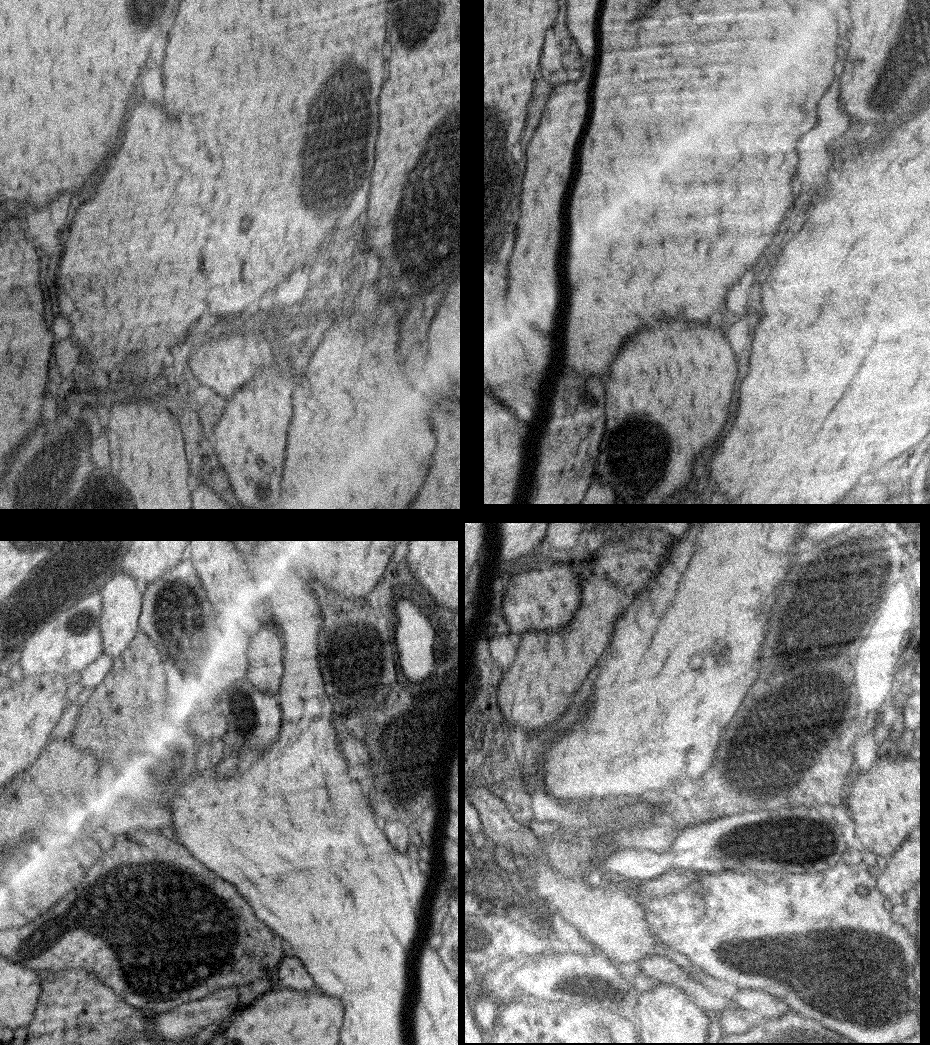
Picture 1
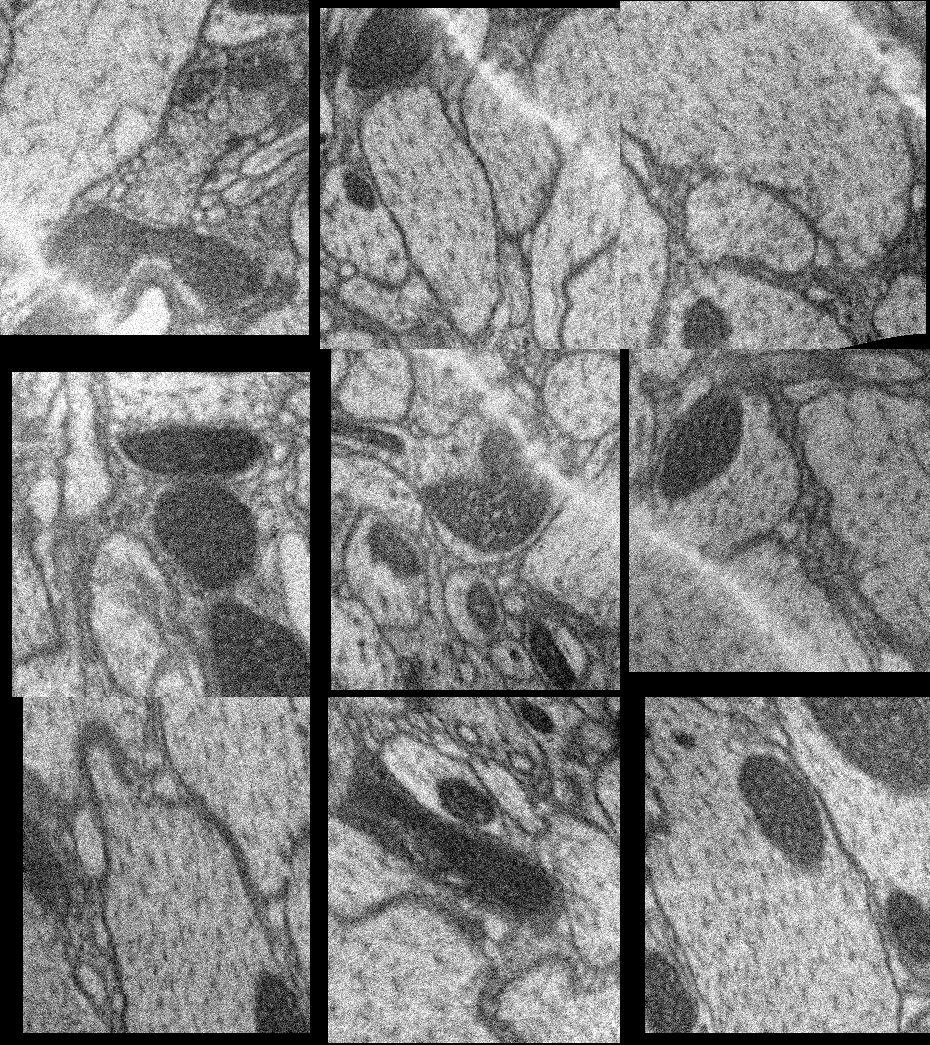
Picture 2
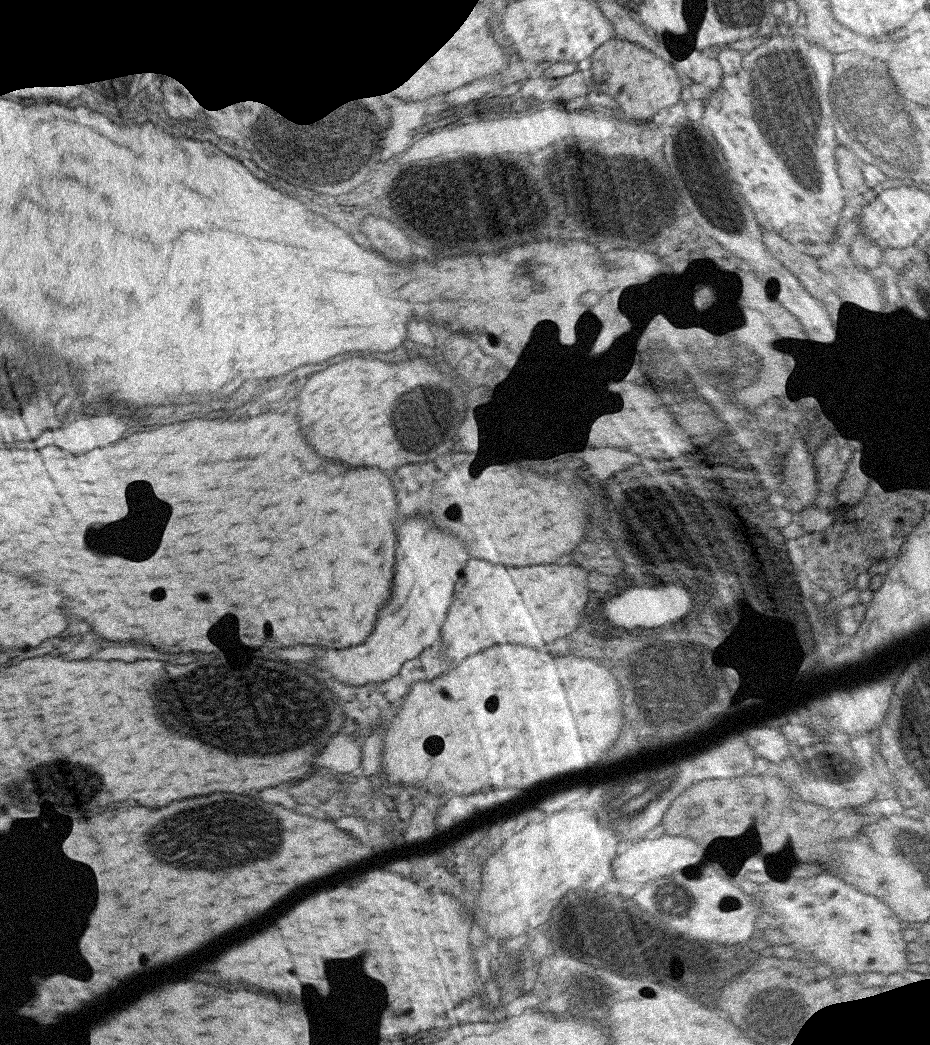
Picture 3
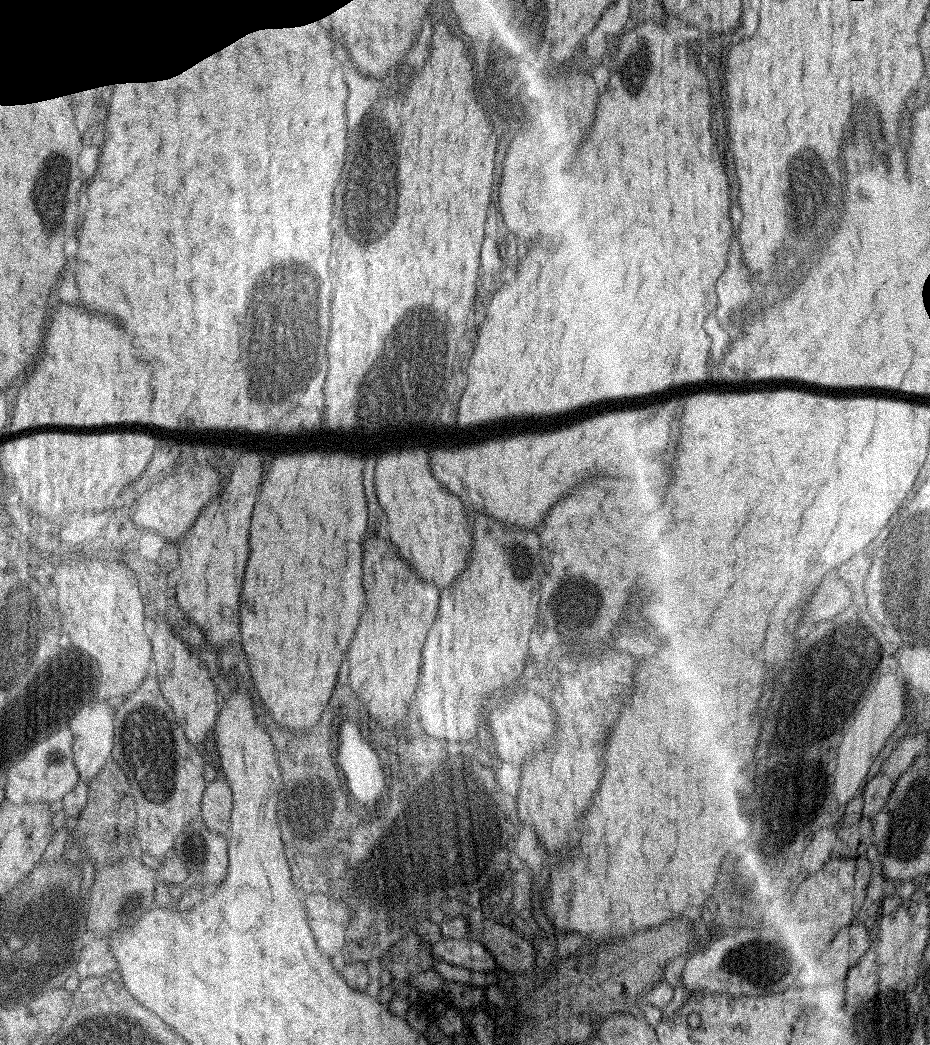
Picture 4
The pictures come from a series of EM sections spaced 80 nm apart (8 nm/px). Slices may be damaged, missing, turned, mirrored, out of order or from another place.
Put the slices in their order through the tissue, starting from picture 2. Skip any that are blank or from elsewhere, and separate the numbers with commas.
2, 3, 1, 4

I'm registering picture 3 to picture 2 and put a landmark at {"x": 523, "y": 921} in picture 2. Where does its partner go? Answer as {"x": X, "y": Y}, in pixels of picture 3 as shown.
{"x": 560, "y": 953}

